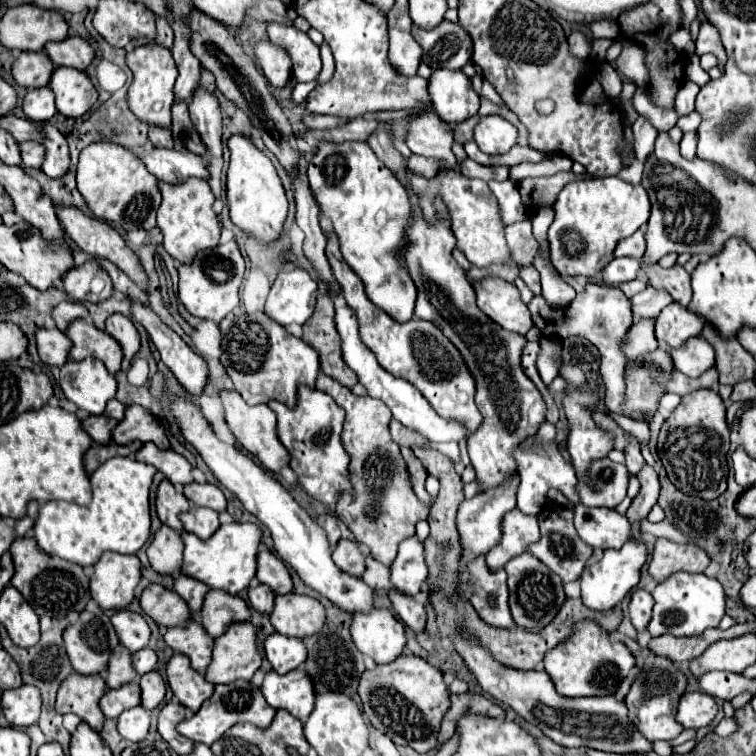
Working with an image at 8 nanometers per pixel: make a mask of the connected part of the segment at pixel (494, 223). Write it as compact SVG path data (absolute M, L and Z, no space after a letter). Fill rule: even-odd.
M458 170L454 172L440 172L436 178L426 180L424 176L418 174L410 174L410 184L414 186L414 190L418 190L420 196L420 206L426 214L426 218L430 222L436 220L436 210L432 206L434 196L440 196L450 212L450 222L452 222L452 232L458 240L458 248L466 254L466 258L470 260L470 264L480 266L480 268L488 268L492 264L502 264L502 266L516 266L520 268L514 260L510 260L510 248L506 244L504 238L504 222L500 216L500 208L496 204L494 194L490 192L488 184L482 180L470 180L466 176L462 176Z

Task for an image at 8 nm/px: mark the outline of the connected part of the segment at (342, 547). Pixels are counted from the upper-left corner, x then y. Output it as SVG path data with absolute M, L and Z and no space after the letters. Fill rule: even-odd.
M340 540L332 552L332 560L342 572L348 572L350 576L360 578L364 574L364 554L352 540Z

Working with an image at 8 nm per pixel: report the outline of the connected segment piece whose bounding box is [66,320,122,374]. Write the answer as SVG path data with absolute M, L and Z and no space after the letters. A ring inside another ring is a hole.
M84 320L70 322L66 336L72 340L72 350L70 350L72 360L84 360L92 356L102 360L110 374L116 374L120 370L122 362L120 344L106 332L98 330L94 324L86 324Z

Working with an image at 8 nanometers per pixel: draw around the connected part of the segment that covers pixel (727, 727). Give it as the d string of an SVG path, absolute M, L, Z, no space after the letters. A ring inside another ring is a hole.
M732 716L732 718L722 718L720 724L714 728L714 732L716 732L718 736L722 736L722 738L732 736L736 730L738 730L738 722L736 722L734 716Z

